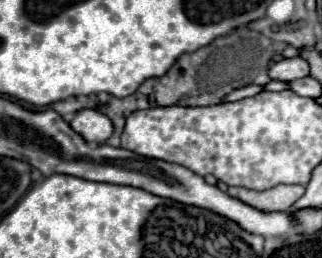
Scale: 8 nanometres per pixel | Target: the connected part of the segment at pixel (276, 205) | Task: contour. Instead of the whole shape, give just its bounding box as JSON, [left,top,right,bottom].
[227,184,305,212]

